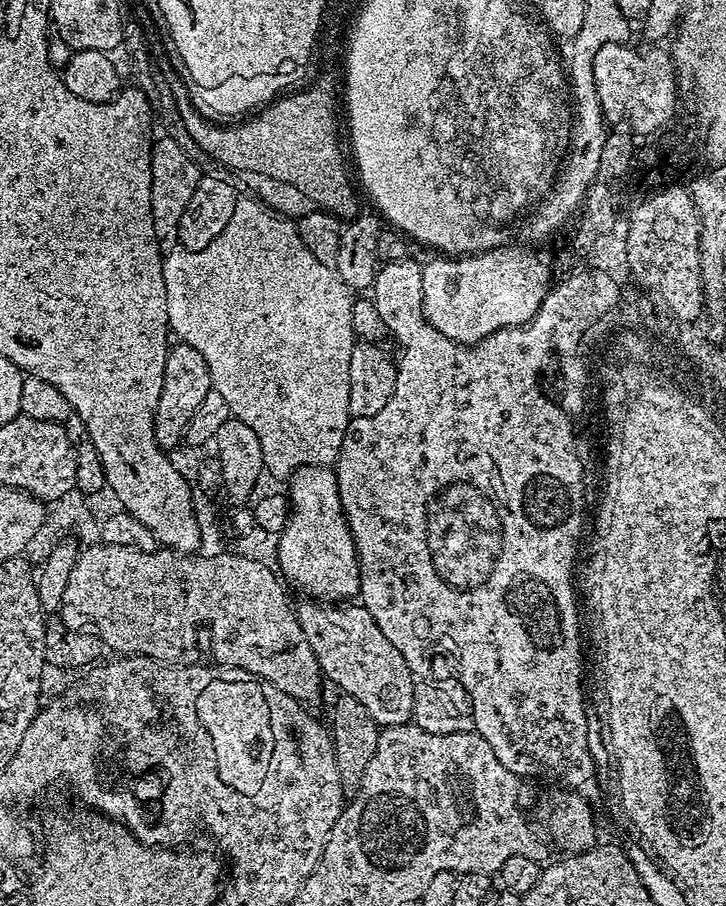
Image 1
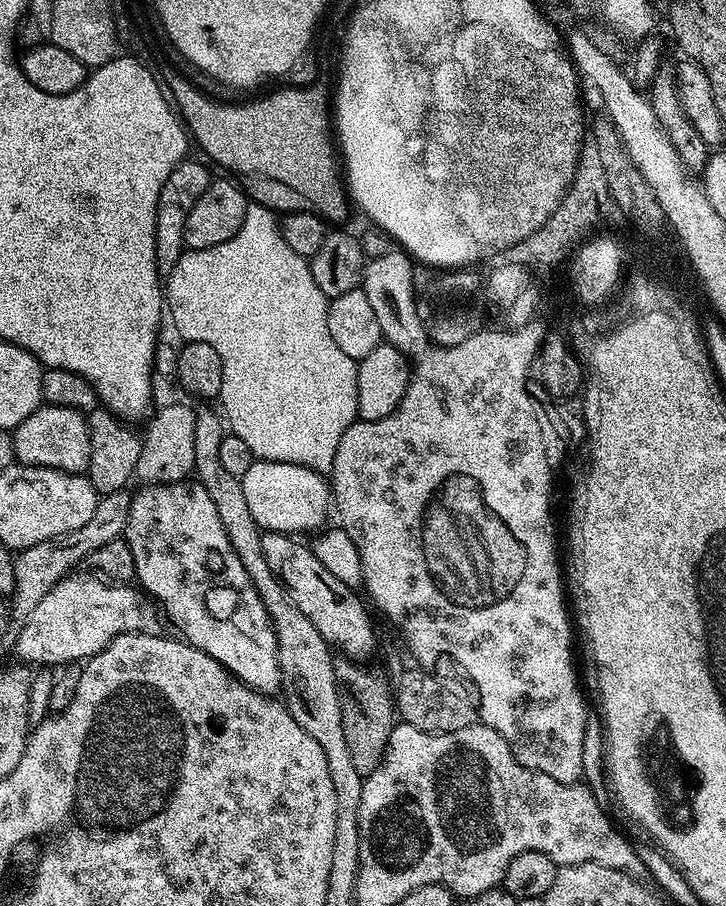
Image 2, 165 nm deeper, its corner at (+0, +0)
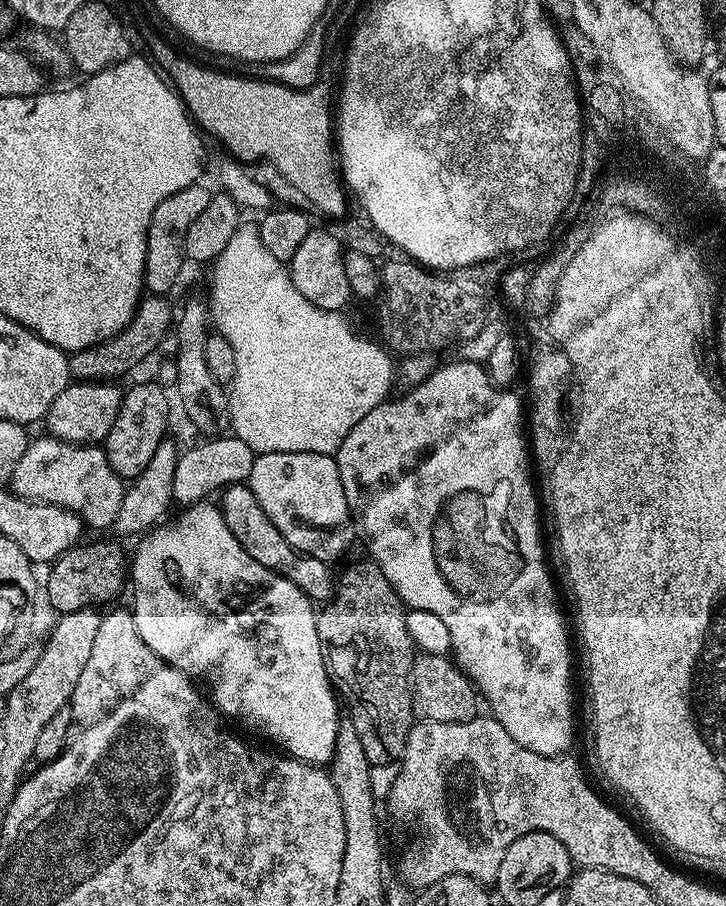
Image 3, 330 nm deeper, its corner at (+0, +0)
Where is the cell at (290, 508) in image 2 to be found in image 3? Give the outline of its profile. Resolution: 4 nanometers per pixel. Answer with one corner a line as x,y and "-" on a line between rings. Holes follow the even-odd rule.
264,452
257,455
246,483
266,516
297,552
328,564
342,555
352,538
355,539
349,504
333,455

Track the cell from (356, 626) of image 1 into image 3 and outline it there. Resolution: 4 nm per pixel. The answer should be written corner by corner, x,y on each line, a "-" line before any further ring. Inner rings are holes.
247,483
229,484
223,489
221,496
224,497
218,500
218,507
226,518
226,526
230,526
230,534
238,538
242,550
246,550
246,554
250,554
254,562
294,582
294,586
303,590
313,602
327,602
332,599
334,595
334,572
332,576
330,570
332,568
318,558
306,556
293,549
290,542
279,533
278,527
274,526
274,522
266,516
266,511
262,510

